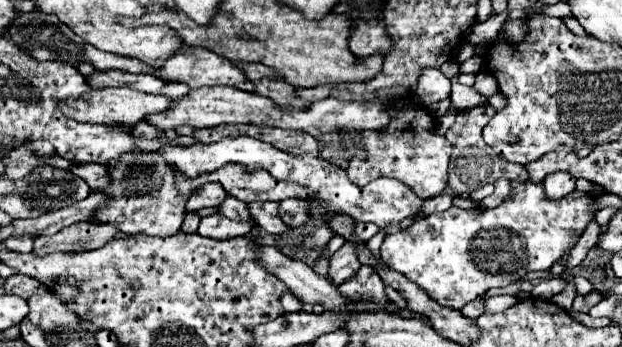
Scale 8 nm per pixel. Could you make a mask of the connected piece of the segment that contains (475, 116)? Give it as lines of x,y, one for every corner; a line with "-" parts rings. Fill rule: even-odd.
481,105
481,107
473,107
469,111
459,111
457,113
457,121
453,123
453,127
445,133
445,137
455,145
453,155
451,155
451,163
449,163
449,187
459,195
459,193
471,193
479,187
483,187
485,183
495,183
497,179
505,177
509,181
527,181
527,169
523,165
515,165
515,163
507,163
503,161
497,153
493,153
493,149
483,141
481,131
483,127
491,121
491,117
495,115
495,109
491,105

